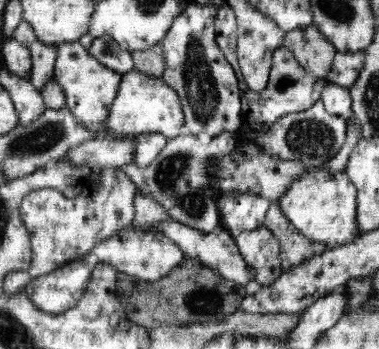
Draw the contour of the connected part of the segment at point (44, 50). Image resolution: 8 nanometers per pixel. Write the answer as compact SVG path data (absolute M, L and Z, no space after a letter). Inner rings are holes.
M35 40L29 45L31 60L30 83L39 91L54 78L55 61L58 47L53 44L45 44L40 40Z

